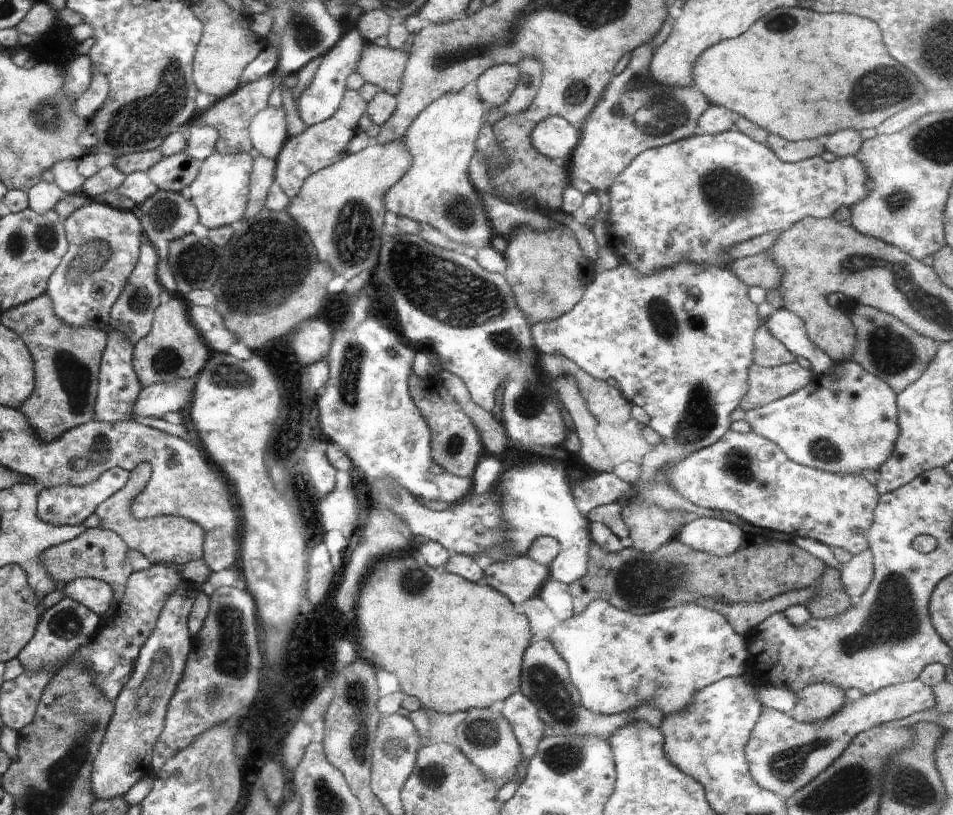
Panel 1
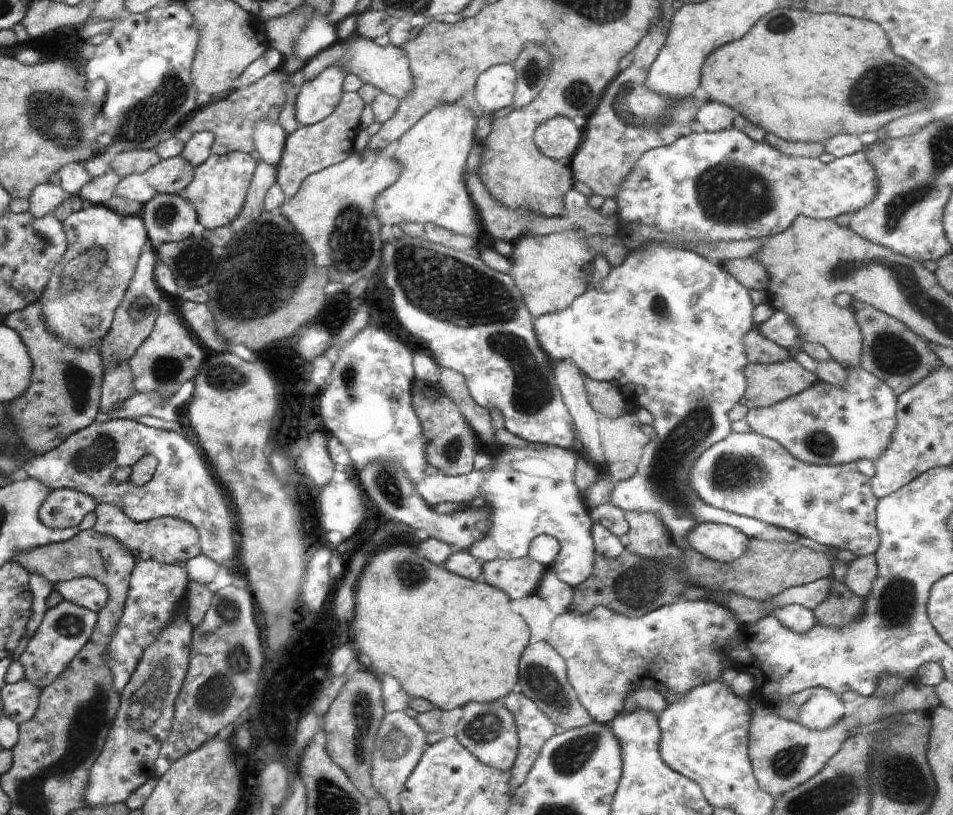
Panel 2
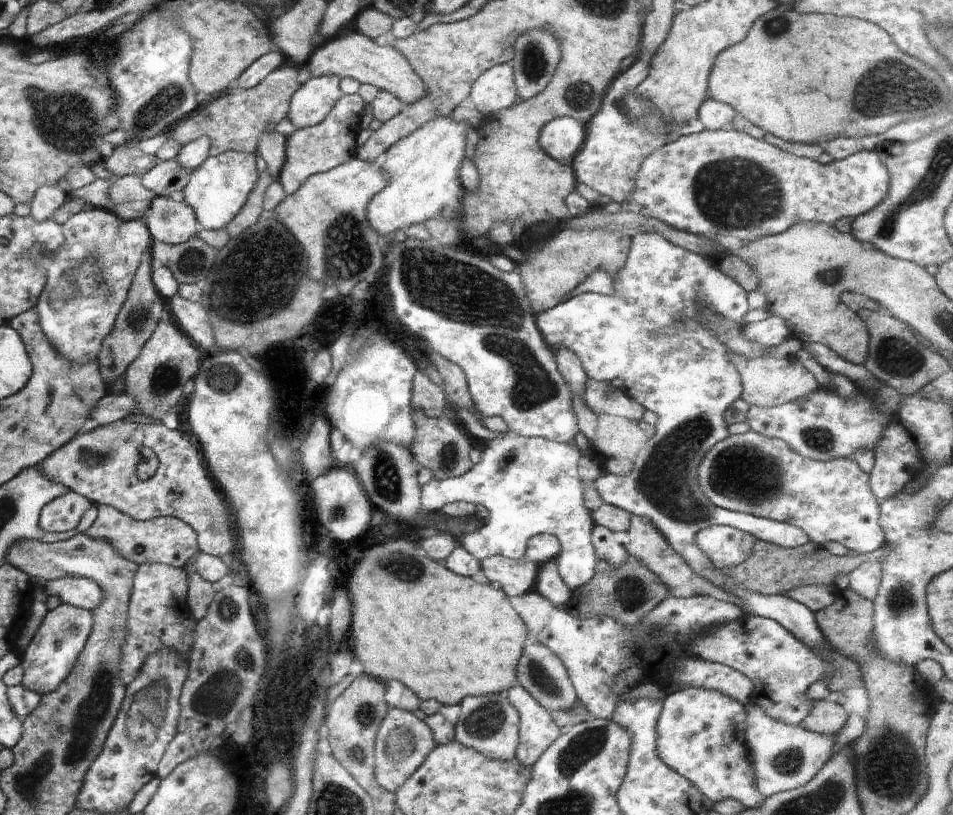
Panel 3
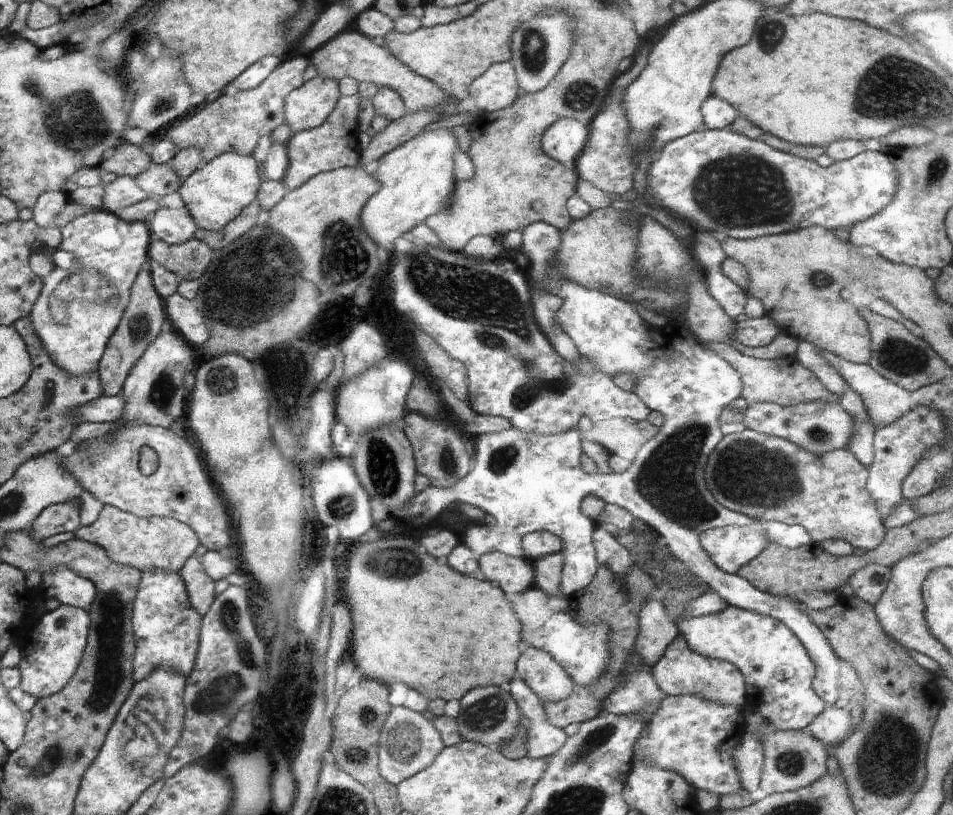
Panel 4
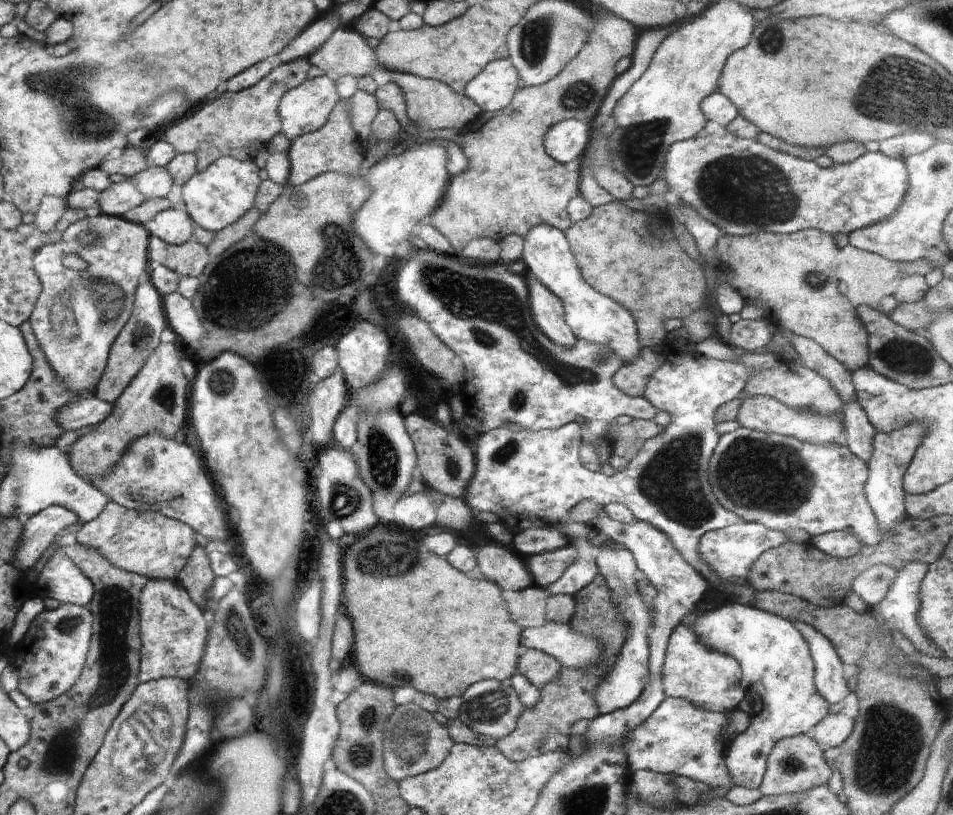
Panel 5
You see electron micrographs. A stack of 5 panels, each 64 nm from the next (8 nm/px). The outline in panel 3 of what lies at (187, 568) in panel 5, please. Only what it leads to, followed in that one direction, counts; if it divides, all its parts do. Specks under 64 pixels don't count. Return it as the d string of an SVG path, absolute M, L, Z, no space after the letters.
M190 562L185 566L188 572L187 586L187 604L190 614L194 616L194 620L200 621L206 616L208 607L217 589L212 582L206 582L204 578L200 578L200 574L194 570L194 564Z

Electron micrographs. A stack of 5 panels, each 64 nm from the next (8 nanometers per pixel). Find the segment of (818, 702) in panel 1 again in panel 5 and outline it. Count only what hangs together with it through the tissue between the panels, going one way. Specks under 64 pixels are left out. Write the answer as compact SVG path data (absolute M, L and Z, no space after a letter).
M828 713L817 726L814 726L809 732L807 731L805 735L816 740L816 743L824 748L838 747L851 736L854 726L854 720L848 716Z

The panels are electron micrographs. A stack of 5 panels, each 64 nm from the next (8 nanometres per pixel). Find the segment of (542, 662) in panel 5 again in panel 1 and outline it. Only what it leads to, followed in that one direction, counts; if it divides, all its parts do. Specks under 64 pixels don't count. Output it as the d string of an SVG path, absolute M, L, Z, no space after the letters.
M540 640L526 650L526 656L522 662L522 684L518 691L536 706L541 722L551 727L552 734L555 736L595 737L609 742L618 727L634 723L635 720L656 728L661 726L663 720L663 713L649 703L643 703L633 710L618 715L605 716L587 710L581 704L580 694L571 682L566 662L550 641Z

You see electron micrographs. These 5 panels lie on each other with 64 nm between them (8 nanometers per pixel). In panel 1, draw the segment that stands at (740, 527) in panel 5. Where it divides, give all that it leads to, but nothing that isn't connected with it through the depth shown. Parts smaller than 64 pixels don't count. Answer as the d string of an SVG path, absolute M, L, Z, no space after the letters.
M701 517L694 521L688 521L679 530L678 536L683 544L698 551L703 551L718 557L731 556L738 548L741 548L746 532L738 525L727 522L720 517Z

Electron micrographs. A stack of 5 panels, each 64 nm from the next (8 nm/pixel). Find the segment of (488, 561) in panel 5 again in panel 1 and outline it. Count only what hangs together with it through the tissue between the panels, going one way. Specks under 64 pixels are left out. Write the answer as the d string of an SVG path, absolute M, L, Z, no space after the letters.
M520 555L508 563L492 562L483 571L484 578L480 584L496 588L512 604L524 604L539 596L550 579L550 567L540 565L533 559Z

